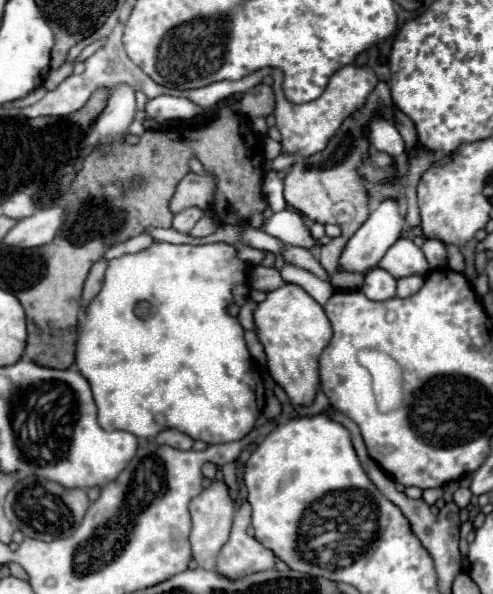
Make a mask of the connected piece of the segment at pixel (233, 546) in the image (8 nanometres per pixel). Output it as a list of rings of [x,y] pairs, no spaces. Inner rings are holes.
[[[244,502],[234,516],[230,540],[224,544],[216,560],[216,570],[224,572],[224,576],[246,576],[248,572],[274,568],[276,562],[274,552],[264,548],[256,538],[248,536],[246,534],[248,526],[250,526],[250,508]]]

